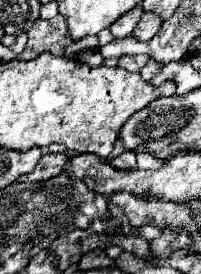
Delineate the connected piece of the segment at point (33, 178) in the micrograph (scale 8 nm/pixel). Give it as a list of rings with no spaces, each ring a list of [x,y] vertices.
[[[45,154],[41,156],[39,164],[35,166],[33,172],[29,172],[27,176],[21,176],[23,182],[41,182],[41,180],[49,180],[53,176],[57,176],[63,166],[67,162],[67,154]]]

